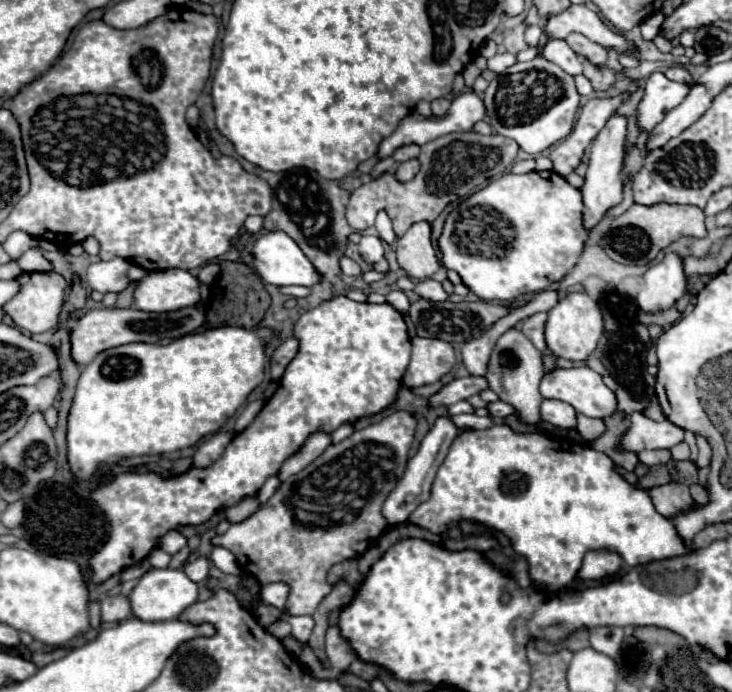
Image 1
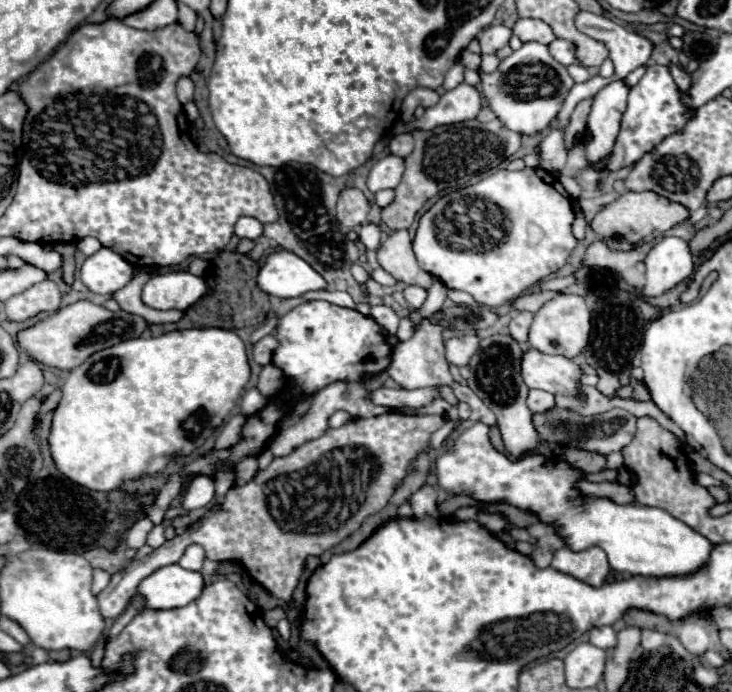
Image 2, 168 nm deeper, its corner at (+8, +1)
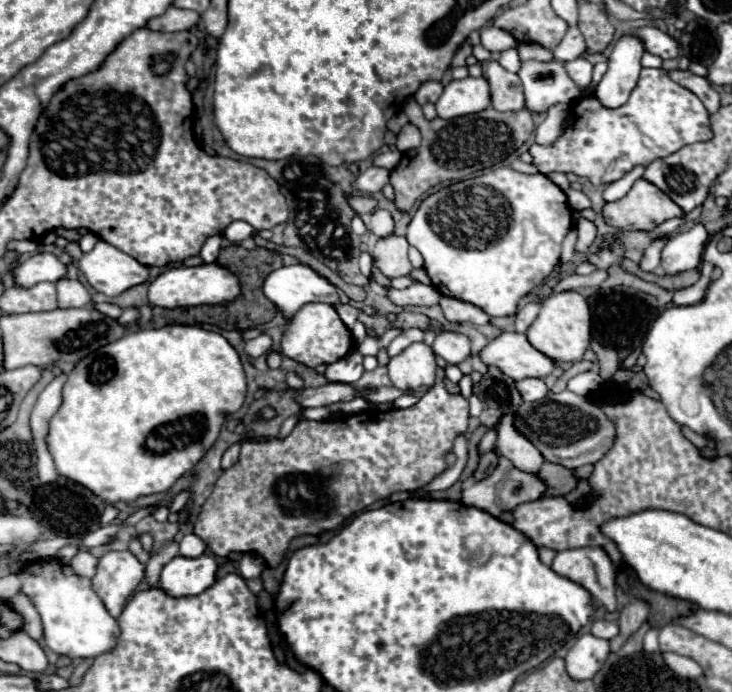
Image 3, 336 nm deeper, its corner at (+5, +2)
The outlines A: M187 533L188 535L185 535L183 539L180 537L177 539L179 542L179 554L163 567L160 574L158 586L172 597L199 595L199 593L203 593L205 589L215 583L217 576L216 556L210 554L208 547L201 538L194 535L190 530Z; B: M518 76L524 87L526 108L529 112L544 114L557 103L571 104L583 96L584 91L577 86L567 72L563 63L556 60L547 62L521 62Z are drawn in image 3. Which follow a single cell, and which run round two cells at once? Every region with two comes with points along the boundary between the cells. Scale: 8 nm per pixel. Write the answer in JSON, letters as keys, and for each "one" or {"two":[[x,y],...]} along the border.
{"A":{"two":[[208,551],[194,557],[178,555]]},"B":"one"}

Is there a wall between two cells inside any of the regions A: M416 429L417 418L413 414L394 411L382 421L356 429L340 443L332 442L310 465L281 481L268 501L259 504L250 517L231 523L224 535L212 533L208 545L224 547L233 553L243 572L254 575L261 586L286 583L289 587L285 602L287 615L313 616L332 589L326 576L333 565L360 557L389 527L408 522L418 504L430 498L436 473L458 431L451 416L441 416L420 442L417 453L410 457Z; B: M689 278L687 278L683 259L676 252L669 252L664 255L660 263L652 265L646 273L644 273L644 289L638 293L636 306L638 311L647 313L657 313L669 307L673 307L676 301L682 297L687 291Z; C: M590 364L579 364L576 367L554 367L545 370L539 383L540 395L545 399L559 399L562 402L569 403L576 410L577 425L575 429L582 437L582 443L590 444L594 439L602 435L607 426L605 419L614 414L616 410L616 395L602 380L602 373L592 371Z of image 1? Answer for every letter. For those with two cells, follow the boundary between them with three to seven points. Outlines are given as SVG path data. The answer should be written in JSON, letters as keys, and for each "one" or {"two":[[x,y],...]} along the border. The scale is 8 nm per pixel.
{"A":{"two":[[410,457],[395,487],[382,503],[381,513],[388,527]]},"B":"one","C":{"two":[[577,413],[581,412],[587,416],[594,416],[604,420]]}}

